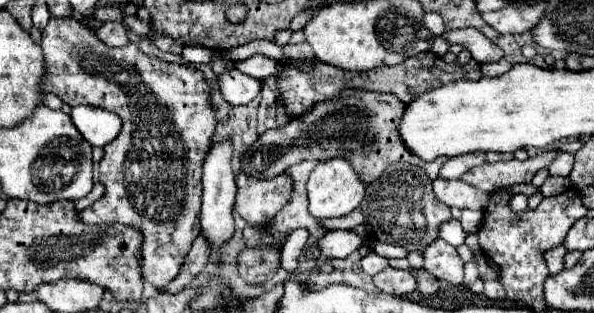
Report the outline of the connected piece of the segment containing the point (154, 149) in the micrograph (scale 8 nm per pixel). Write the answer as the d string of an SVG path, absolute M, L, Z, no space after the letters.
M52 16L42 30L40 46L46 58L46 76L40 84L44 92L56 94L68 106L100 106L122 118L122 130L118 138L104 148L104 158L100 162L100 182L106 186L106 194L90 208L82 210L80 218L84 224L120 222L138 226L144 234L142 276L162 290L176 278L194 238L200 234L202 162L210 150L210 138L216 128L208 84L198 68L162 62L144 54L132 42L124 48L108 48L90 28L74 18Z

